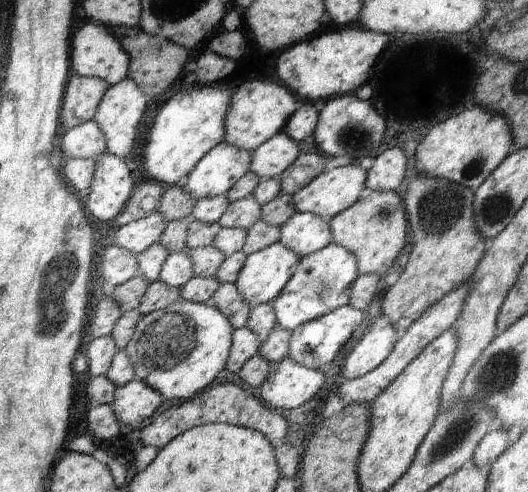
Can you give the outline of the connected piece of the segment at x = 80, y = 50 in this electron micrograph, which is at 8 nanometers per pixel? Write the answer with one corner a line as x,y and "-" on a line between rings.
87,22
85,26
79,24
71,32
69,62
72,74
80,77
95,77
107,84
116,85
127,77
129,59
130,56
107,26

